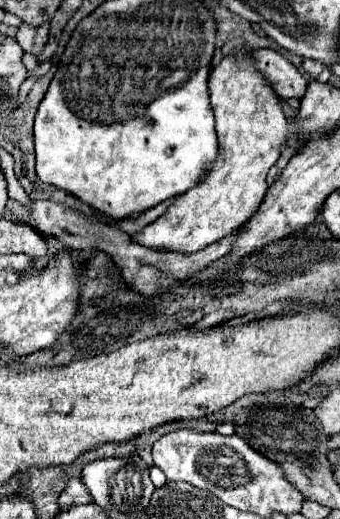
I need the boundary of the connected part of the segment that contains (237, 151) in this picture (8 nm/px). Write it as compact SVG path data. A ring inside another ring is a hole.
M243 50L243 54L225 56L217 66L211 70L209 78L209 94L211 94L211 108L215 112L215 130L219 136L219 156L213 162L211 170L203 176L203 180L193 186L191 190L183 192L175 198L175 202L167 208L163 216L159 216L153 224L145 226L143 232L133 234L131 240L139 242L147 248L161 248L161 250L177 250L183 254L191 254L203 250L205 246L217 242L219 238L231 234L235 228L245 224L259 208L267 192L267 172L279 160L281 148L289 144L291 128L287 116L281 106L281 98L275 90L265 82L265 76L257 72L253 50Z

